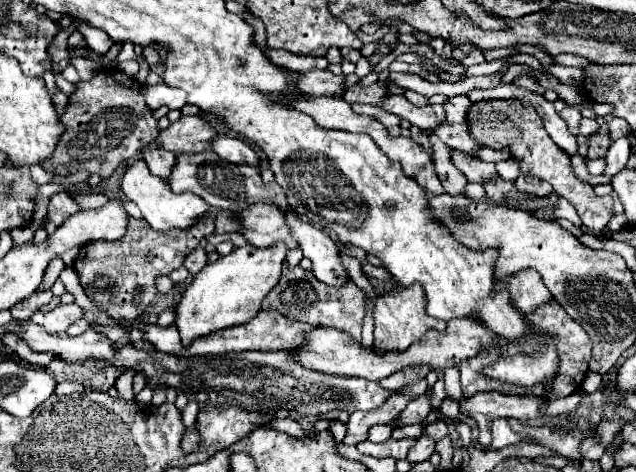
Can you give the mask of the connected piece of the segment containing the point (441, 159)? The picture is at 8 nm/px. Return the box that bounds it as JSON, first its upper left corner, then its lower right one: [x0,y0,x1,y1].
[434,139,466,197]

